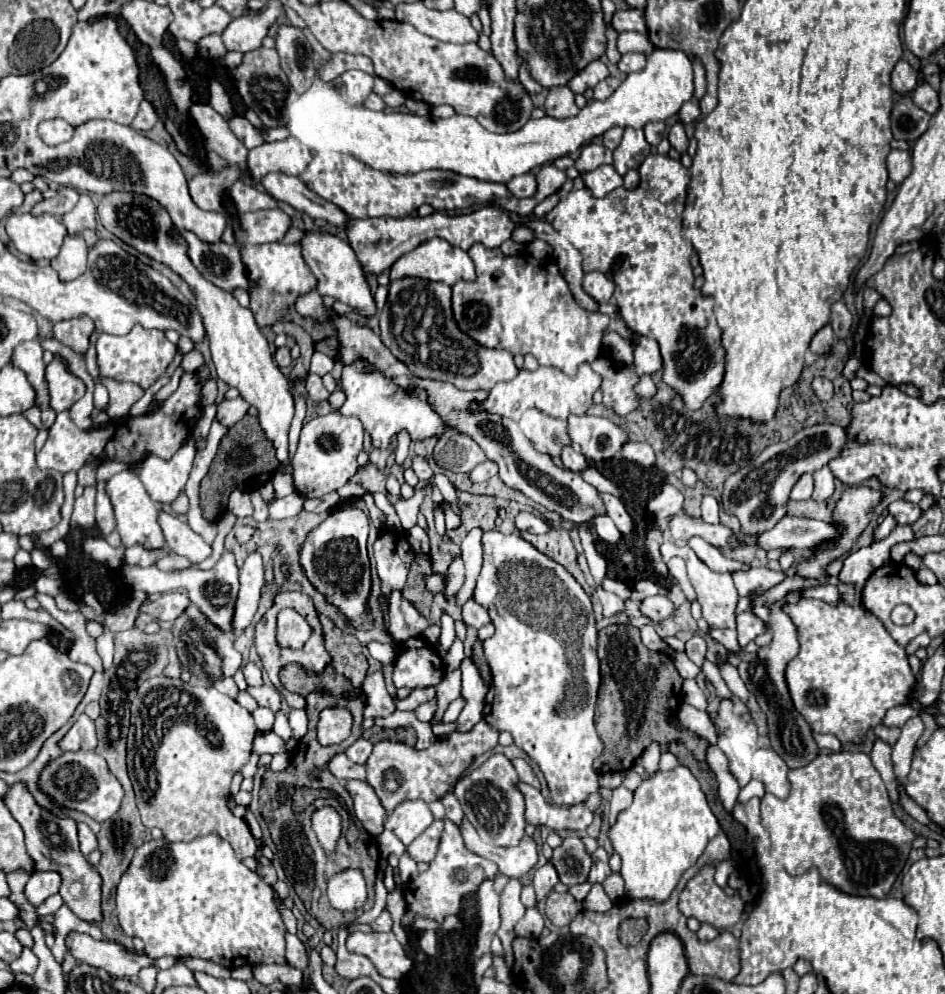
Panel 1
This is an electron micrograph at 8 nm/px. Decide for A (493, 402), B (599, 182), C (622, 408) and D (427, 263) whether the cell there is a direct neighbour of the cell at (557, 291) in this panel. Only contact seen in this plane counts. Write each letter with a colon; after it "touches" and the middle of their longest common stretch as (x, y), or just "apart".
A: touches (563, 371)
B: apart
C: touches (596, 356)
D: touches (474, 270)

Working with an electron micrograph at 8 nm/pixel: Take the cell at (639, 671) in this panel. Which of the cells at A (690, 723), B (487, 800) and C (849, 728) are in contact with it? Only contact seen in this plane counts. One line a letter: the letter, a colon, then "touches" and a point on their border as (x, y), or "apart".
A: touches (697, 735)
B: apart
C: apart

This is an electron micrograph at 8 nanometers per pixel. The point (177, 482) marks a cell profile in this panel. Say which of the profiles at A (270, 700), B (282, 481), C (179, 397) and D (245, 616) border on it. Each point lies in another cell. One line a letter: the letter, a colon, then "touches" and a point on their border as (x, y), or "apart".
A: apart
B: apart
C: touches (163, 457)
D: apart

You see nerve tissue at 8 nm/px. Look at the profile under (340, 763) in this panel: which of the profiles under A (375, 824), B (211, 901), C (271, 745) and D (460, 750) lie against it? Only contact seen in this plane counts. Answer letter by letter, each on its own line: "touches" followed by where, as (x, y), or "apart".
A: touches (355, 778)
B: apart
C: apart
D: touches (365, 772)

